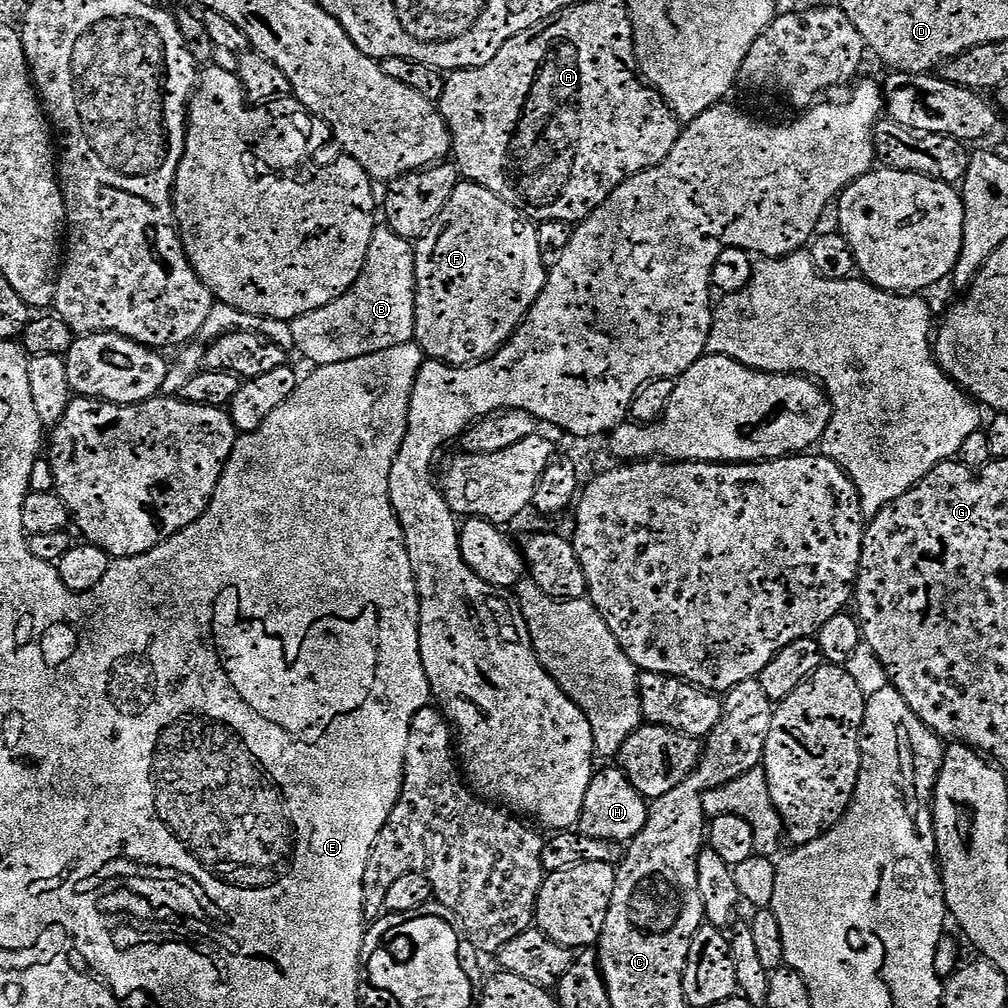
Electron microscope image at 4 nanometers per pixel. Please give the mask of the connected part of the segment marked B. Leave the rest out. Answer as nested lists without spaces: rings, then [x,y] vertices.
[[[377,226],[372,233],[368,260],[354,286],[334,302],[291,321],[290,328],[297,350],[306,359],[313,360],[311,363],[316,366],[350,362],[350,358],[362,358],[366,354],[390,350],[390,346],[413,343],[416,338],[416,253],[413,241],[394,234],[390,227]]]

